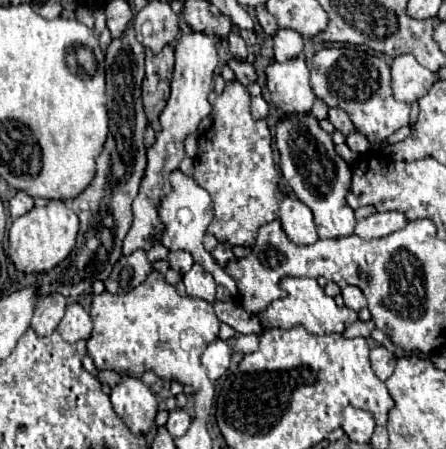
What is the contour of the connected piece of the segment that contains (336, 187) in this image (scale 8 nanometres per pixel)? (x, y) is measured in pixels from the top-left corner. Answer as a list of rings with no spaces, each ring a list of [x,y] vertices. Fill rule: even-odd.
[[[313,114],[281,118],[275,136],[281,154],[283,178],[291,184],[295,196],[313,212],[319,238],[351,236],[355,230],[355,216],[345,202],[351,182],[351,168],[341,156],[337,156],[331,136],[319,128]]]

